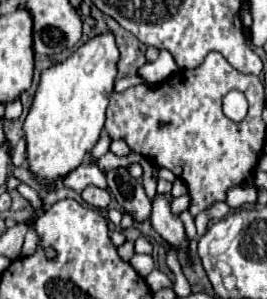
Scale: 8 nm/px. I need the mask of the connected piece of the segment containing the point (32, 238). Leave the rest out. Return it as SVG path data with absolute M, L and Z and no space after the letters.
M29 228L27 230L27 234L25 234L25 244L23 244L23 256L31 256L35 250L37 250L37 246L39 246L39 234L33 230L33 228Z

